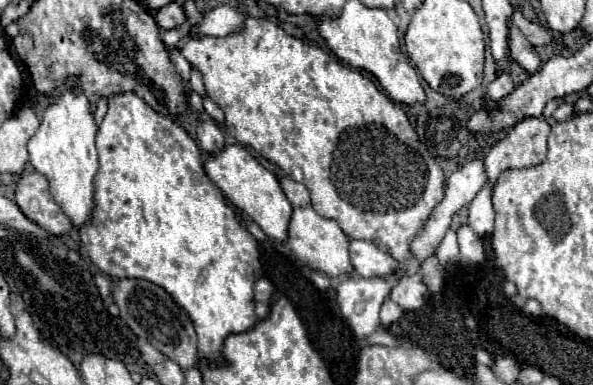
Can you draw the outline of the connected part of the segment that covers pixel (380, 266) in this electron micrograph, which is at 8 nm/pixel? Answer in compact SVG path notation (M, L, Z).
M350 239L350 257L352 257L354 271L366 279L386 277L400 269L400 263L390 253L380 251L370 241Z

